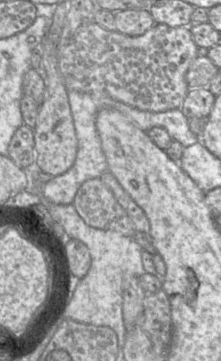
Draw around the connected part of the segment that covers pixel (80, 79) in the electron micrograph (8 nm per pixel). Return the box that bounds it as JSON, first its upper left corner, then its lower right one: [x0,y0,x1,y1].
[58,22,198,110]

